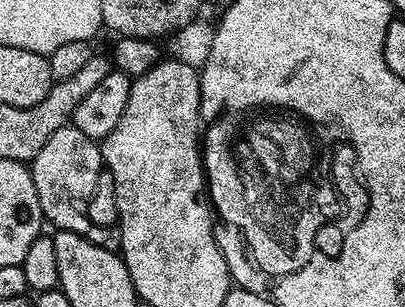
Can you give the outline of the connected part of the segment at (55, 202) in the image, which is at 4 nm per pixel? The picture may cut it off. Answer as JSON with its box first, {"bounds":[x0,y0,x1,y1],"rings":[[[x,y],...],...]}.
{"bounds":[31,123,109,246],"rings":[[[72,123],[63,126],[45,143],[31,162],[35,191],[39,195],[41,216],[54,226],[54,230],[66,229],[86,237],[91,243],[108,246],[109,233],[101,225],[96,225],[89,218],[89,204],[97,193],[97,184],[103,177],[103,149],[83,131],[76,129]]]}

